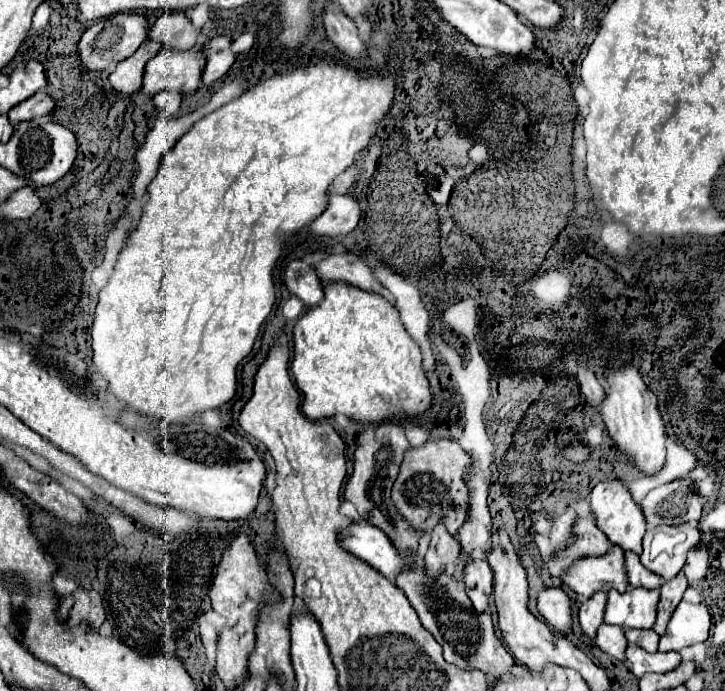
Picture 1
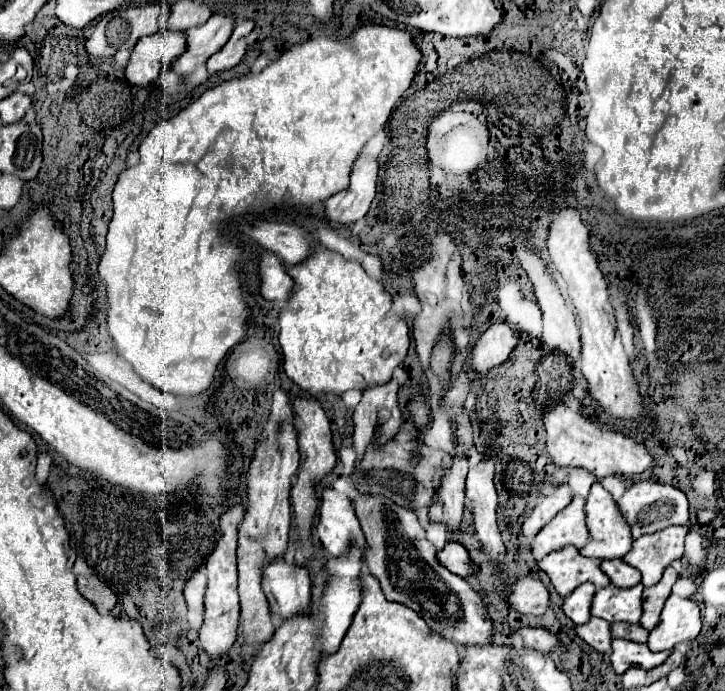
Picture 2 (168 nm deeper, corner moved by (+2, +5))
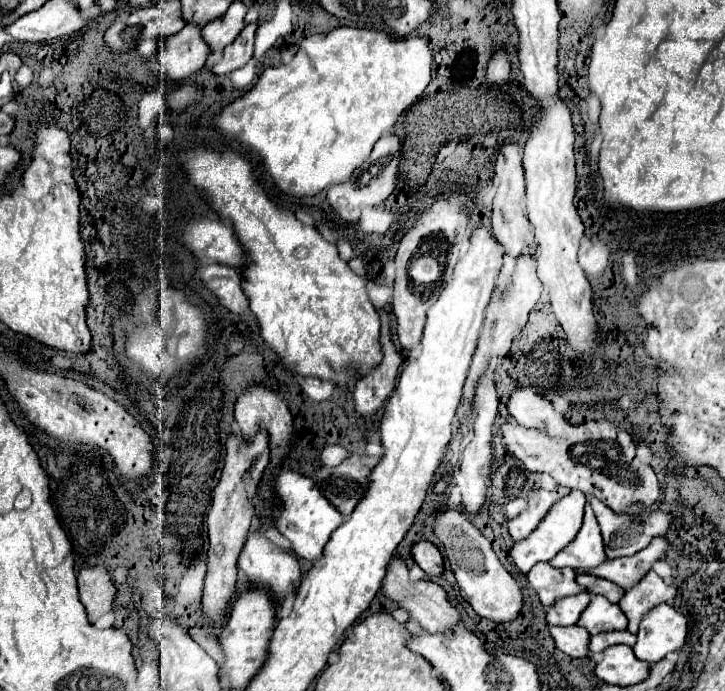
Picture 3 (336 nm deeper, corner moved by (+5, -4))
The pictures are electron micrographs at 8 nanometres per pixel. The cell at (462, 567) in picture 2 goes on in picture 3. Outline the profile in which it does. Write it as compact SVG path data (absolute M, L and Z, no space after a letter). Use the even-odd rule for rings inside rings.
M425 539L417 541L411 547L411 557L427 575L441 575L443 573L443 557L433 543L429 543Z

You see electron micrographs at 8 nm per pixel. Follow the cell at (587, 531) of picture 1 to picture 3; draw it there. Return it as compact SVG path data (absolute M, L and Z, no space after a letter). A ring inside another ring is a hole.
M575 489L567 497L563 497L559 503L553 503L551 509L547 511L547 515L543 517L543 521L539 523L539 527L535 527L535 531L529 537L525 537L523 541L517 541L511 547L509 555L511 555L513 563L517 565L517 569L527 575L535 563L551 561L579 533L581 523L583 523L583 511L585 511L585 495Z

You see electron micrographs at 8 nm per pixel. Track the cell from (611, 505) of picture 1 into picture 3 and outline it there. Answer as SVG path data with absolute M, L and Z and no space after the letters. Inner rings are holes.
M585 507L585 519L583 519L581 531L549 563L557 569L563 569L563 567L591 569L603 561L607 561L607 557L603 557L603 539L599 535L597 519L595 519L591 507Z

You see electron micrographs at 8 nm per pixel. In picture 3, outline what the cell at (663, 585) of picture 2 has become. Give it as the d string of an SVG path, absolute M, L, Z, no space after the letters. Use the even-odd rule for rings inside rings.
M649 571L637 585L627 589L619 601L619 607L627 617L627 631L635 635L635 631L639 629L639 619L643 617L643 611L647 611L647 607L673 601L673 597L675 597L675 587L665 585L655 571Z

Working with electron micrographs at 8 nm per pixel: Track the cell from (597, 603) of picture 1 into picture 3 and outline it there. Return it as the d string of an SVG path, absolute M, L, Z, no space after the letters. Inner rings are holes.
M587 593L557 599L551 607L547 607L547 613L545 613L547 625L575 625L589 601L591 597Z

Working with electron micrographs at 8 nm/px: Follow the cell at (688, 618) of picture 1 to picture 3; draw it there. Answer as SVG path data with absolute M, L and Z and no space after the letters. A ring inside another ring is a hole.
M661 603L643 615L633 653L641 661L655 663L667 653L681 649L685 637L687 619L679 615L671 605Z

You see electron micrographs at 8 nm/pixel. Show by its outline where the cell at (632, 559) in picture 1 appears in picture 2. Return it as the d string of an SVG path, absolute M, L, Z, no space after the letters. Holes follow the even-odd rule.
M622 558L604 560L602 562L602 570L610 576L612 584L618 586L618 588L632 588L632 586L640 584L640 580L642 580L640 572L634 566L626 564Z

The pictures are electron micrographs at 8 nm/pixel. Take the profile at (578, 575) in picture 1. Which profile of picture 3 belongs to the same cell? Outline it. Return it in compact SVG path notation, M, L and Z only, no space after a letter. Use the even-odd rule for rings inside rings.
M537 563L527 573L527 581L537 593L543 607L551 607L551 603L555 603L555 599L559 597L577 595L583 591L583 587L575 583L573 569L555 569L549 563Z

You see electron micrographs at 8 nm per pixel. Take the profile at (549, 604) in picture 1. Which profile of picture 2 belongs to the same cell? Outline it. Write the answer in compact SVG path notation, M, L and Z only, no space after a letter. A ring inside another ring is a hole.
M520 578L510 590L502 590L506 598L510 598L510 606L514 606L522 614L542 616L550 608L550 594L542 580Z

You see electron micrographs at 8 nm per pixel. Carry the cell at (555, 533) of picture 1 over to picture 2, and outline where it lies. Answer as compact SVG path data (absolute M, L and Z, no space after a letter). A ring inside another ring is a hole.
M566 484L558 486L558 490L550 496L546 496L534 510L532 514L524 520L524 526L522 526L522 532L528 540L532 540L560 510L564 510L568 504L572 502L572 496L570 496L570 490Z

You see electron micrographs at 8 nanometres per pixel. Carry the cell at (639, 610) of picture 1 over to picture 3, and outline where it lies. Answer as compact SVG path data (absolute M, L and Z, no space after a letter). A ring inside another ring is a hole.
M601 595L591 599L591 603L581 613L577 623L581 627L585 627L589 631L589 635L597 635L597 633L603 633L603 631L617 631L617 629L627 627L625 625L627 619L619 611L619 607L613 605L613 603L607 603L607 599L603 599Z

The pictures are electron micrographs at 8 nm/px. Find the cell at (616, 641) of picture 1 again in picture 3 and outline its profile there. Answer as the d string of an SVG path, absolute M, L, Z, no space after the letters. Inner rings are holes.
M571 625L571 627L549 627L551 639L555 641L555 647L559 651L563 651L569 657L587 657L587 631L583 631L583 627L579 625Z

